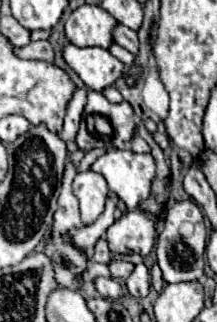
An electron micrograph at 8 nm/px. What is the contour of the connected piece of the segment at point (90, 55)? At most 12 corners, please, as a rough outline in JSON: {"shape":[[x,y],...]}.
{"shape":[[66,42],[66,64],[98,92],[112,86],[124,64],[98,46]]}

